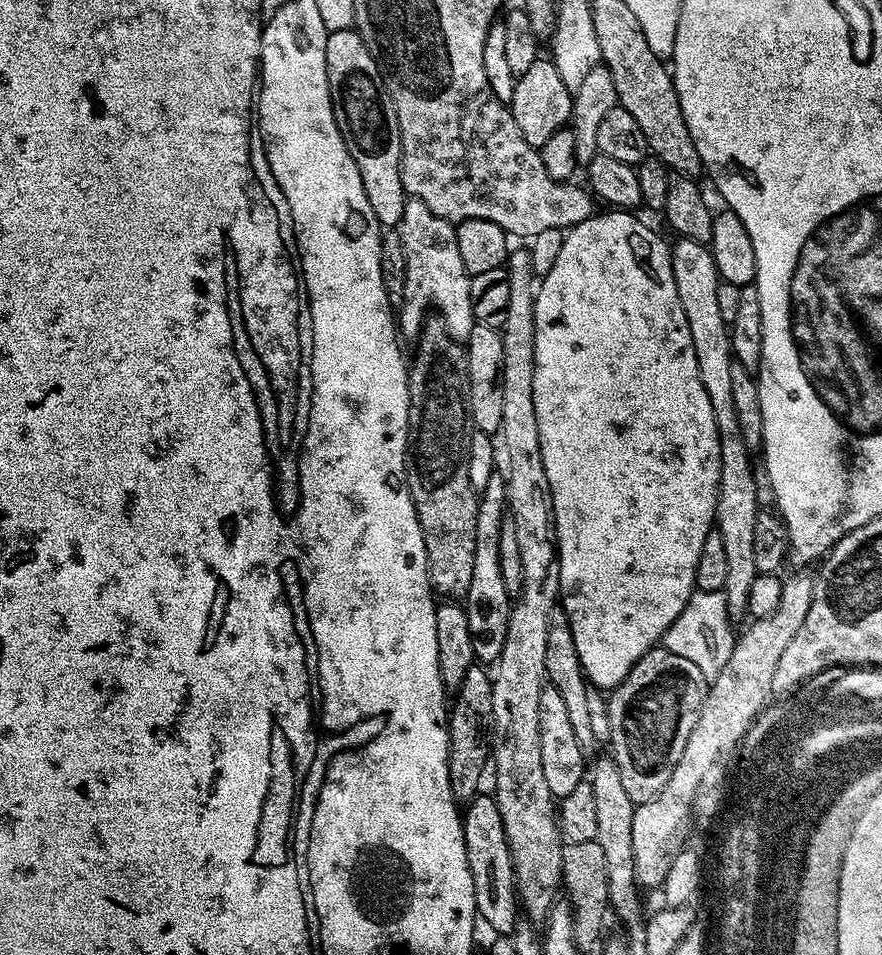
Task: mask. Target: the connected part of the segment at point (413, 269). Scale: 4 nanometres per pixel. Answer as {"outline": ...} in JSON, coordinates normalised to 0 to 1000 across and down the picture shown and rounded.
{"outline":[[[464,207],[456,220],[451,242],[460,268],[458,314],[451,321],[452,351],[459,357],[471,357],[483,338],[484,327],[495,323],[499,326],[495,327],[498,334],[502,335],[510,351],[516,356],[529,357],[537,338],[533,312],[535,295],[528,279],[524,279],[517,235],[506,228],[497,228],[497,224],[492,224],[483,212]]]}

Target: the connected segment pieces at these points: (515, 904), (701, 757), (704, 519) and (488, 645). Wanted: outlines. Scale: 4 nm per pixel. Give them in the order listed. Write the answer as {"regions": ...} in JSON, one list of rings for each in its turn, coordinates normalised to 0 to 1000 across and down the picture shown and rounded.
{"regions":[[[[542,831],[536,838],[529,839],[524,850],[526,861],[526,881],[528,882],[528,903],[533,907],[533,915],[537,924],[537,945],[540,958],[559,972],[562,978],[579,978],[592,959],[592,947],[585,932],[585,909],[580,906],[578,886],[574,877],[574,869],[569,865],[569,852],[562,843],[561,832]]],[[[907,597],[904,603],[892,604],[887,614],[887,627],[878,638],[878,643],[858,645],[851,650],[853,654],[834,666],[834,675],[828,685],[823,697],[819,697],[819,706],[810,710],[803,717],[803,726],[796,735],[796,743],[791,748],[791,756],[787,756],[787,764],[782,764],[782,773],[778,773],[778,781],[773,785],[773,791],[769,793],[769,802],[764,802],[764,810],[760,810],[760,819],[751,823],[751,827],[737,840],[728,840],[721,843],[719,848],[719,866],[715,876],[719,877],[719,911],[721,912],[721,925],[727,931],[747,931],[755,919],[755,911],[760,911],[760,903],[770,894],[771,889],[777,887],[778,880],[776,870],[780,867],[780,858],[787,854],[786,842],[789,832],[799,824],[798,816],[807,808],[807,803],[820,794],[825,786],[833,784],[847,769],[848,762],[854,754],[866,745],[872,736],[871,729],[876,728],[875,711],[878,701],[887,690],[887,685],[891,682],[891,675],[905,664],[909,657],[909,651],[914,647],[914,642],[918,639],[918,630],[923,622],[924,606],[920,602],[915,603],[915,598]]],[[[685,220],[685,221],[689,221],[689,222],[685,222],[685,223],[683,223],[683,224],[681,224],[681,226],[680,226],[680,223],[679,223],[679,224],[673,224],[673,225],[671,225],[671,227],[669,227],[669,228],[668,228],[668,230],[666,230],[666,231],[664,231],[664,232],[660,232],[660,234],[659,234],[659,235],[652,235],[652,237],[650,237],[650,239],[645,239],[645,240],[643,240],[643,243],[642,243],[642,246],[641,246],[641,248],[639,248],[639,252],[638,252],[638,253],[637,253],[637,260],[636,260],[636,262],[635,262],[635,263],[634,263],[634,265],[633,265],[633,270],[630,270],[630,271],[629,271],[629,273],[628,273],[628,279],[626,279],[626,280],[625,280],[625,282],[624,282],[624,283],[622,283],[622,285],[621,285],[621,286],[620,286],[620,287],[618,287],[618,289],[616,289],[616,290],[615,290],[615,292],[613,292],[613,293],[612,293],[612,294],[611,294],[611,297],[610,297],[610,301],[609,301],[609,303],[608,303],[608,319],[607,319],[607,320],[605,320],[605,331],[607,331],[607,335],[605,335],[605,434],[610,434],[610,459],[611,459],[611,460],[612,460],[612,462],[613,462],[613,463],[615,463],[615,488],[619,488],[619,505],[624,505],[624,517],[625,517],[625,518],[626,518],[626,525],[627,525],[627,526],[628,526],[628,542],[629,542],[629,543],[630,543],[630,568],[632,568],[632,571],[633,571],[633,573],[634,573],[634,575],[635,575],[635,626],[634,626],[634,631],[635,631],[635,632],[636,632],[636,634],[637,634],[637,636],[638,636],[638,638],[639,638],[639,642],[642,642],[642,643],[643,643],[643,644],[644,644],[644,650],[645,650],[645,651],[646,651],[646,660],[647,660],[647,661],[649,661],[649,663],[650,663],[650,664],[651,664],[651,677],[652,677],[652,679],[654,679],[654,681],[655,681],[655,689],[656,689],[656,690],[658,690],[658,692],[659,692],[659,693],[660,693],[660,697],[661,697],[661,698],[662,698],[662,706],[663,706],[663,708],[666,708],[666,710],[667,710],[667,714],[668,714],[668,717],[670,717],[670,719],[671,719],[671,720],[672,720],[672,721],[676,721],[676,720],[686,720],[686,723],[693,723],[693,721],[696,721],[696,720],[700,720],[700,719],[701,719],[701,717],[703,717],[703,715],[704,715],[704,714],[706,714],[706,712],[707,712],[707,711],[709,711],[709,710],[710,710],[710,706],[714,706],[714,702],[715,702],[715,701],[717,701],[717,698],[718,698],[718,697],[719,697],[719,693],[723,693],[723,689],[728,689],[728,685],[732,685],[732,684],[734,684],[734,683],[735,683],[735,682],[737,682],[737,680],[738,680],[738,679],[741,679],[741,677],[745,677],[745,675],[747,675],[747,674],[748,674],[748,673],[749,673],[749,671],[752,671],[752,668],[753,668],[753,665],[754,665],[754,664],[755,664],[755,660],[760,660],[760,655],[761,655],[761,654],[762,654],[762,652],[763,652],[763,651],[764,651],[764,647],[769,647],[769,643],[773,643],[773,639],[778,639],[778,630],[782,630],[782,626],[783,626],[783,625],[785,625],[785,621],[786,621],[786,619],[787,619],[787,617],[788,617],[788,616],[789,616],[789,598],[790,598],[790,597],[791,597],[791,580],[796,580],[796,568],[800,568],[800,563],[802,563],[802,562],[803,562],[803,559],[804,559],[804,557],[806,557],[806,556],[808,556],[808,553],[810,553],[810,546],[811,546],[811,542],[812,542],[812,527],[813,527],[813,526],[814,526],[814,505],[815,505],[815,504],[816,504],[816,468],[815,468],[815,467],[814,467],[814,446],[810,446],[810,429],[808,429],[808,428],[807,428],[807,426],[805,426],[805,417],[804,417],[804,416],[803,416],[803,414],[800,414],[800,404],[796,404],[796,396],[791,396],[791,374],[790,374],[790,373],[789,373],[789,372],[787,372],[787,354],[782,354],[782,337],[778,337],[778,329],[777,329],[777,328],[776,328],[776,327],[774,327],[774,326],[773,326],[773,316],[769,316],[769,299],[764,299],[764,283],[763,283],[763,282],[762,282],[762,265],[761,265],[761,263],[760,263],[760,255],[759,255],[759,252],[756,252],[756,253],[755,253],[755,252],[753,252],[753,251],[752,251],[752,249],[751,249],[751,248],[748,248],[748,247],[747,247],[747,245],[746,245],[746,244],[744,244],[744,243],[743,243],[743,241],[741,241],[741,240],[739,240],[739,239],[734,239],[734,237],[732,237],[732,236],[730,236],[730,235],[729,235],[729,232],[728,232],[728,231],[726,231],[726,230],[724,230],[724,228],[723,228],[723,227],[721,227],[721,224],[718,224],[718,223],[717,223],[717,222],[715,222],[715,221],[712,221],[712,220]]],[[[568,493],[558,494],[551,509],[544,513],[542,523],[536,604],[533,605],[533,617],[526,625],[526,634],[529,639],[537,685],[543,694],[556,697],[566,691],[569,685],[580,634],[580,625],[570,613],[569,597],[565,585],[568,547],[574,542],[575,533],[575,499]]]]}

